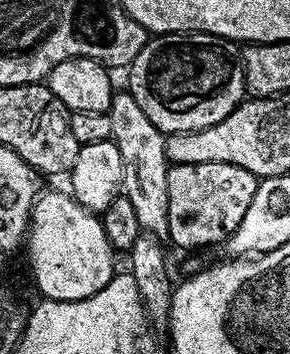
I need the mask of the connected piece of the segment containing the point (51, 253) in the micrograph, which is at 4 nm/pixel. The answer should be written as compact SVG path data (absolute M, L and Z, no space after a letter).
M45 191L35 201L26 252L30 254L34 280L45 299L83 300L102 290L116 274L116 252L108 242L101 219L81 207L73 195L63 192Z

